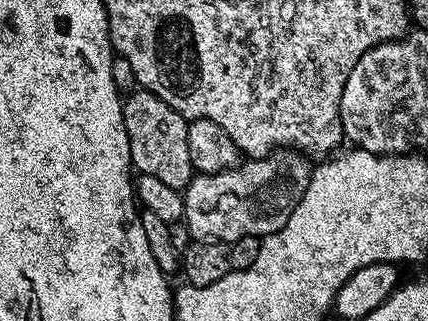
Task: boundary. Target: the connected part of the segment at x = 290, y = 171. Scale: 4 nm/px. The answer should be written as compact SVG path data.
M278 149L264 159L246 158L240 165L214 175L194 174L183 192L183 222L194 240L216 239L230 244L239 237L270 235L287 225L287 217L307 189L310 174L310 160L296 149Z

